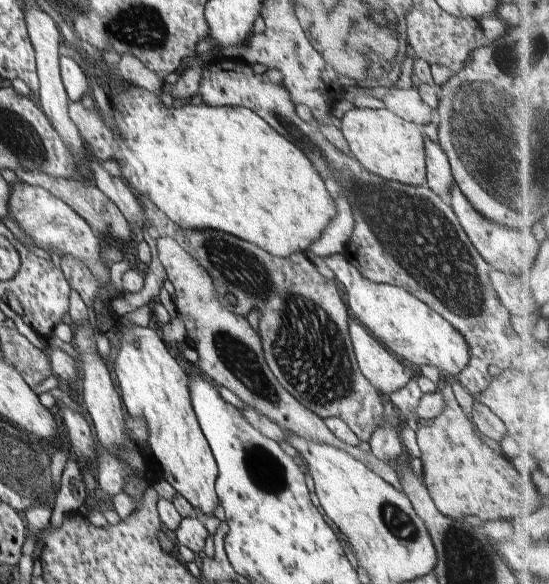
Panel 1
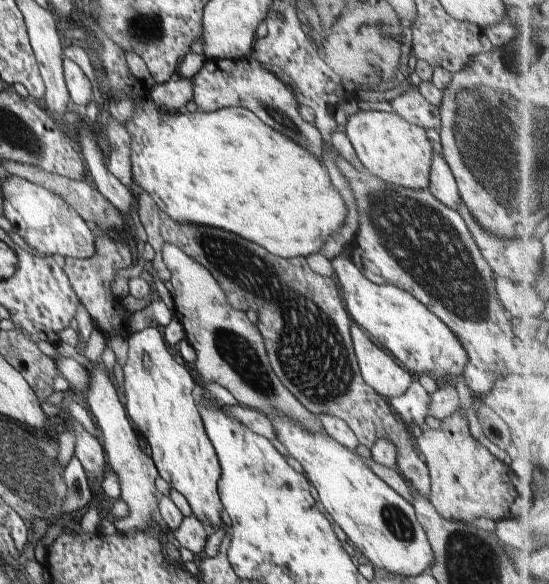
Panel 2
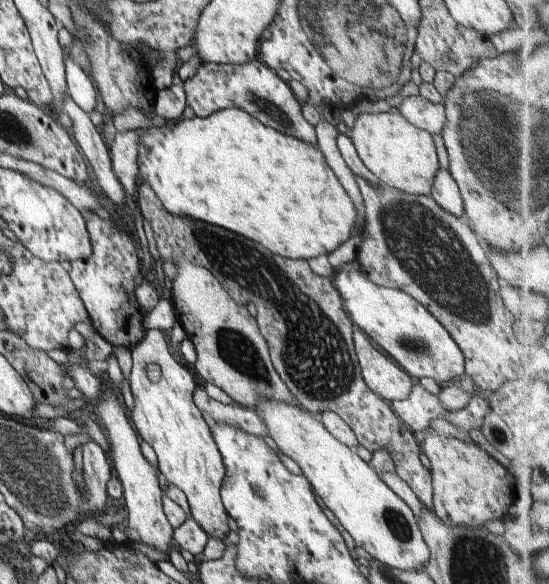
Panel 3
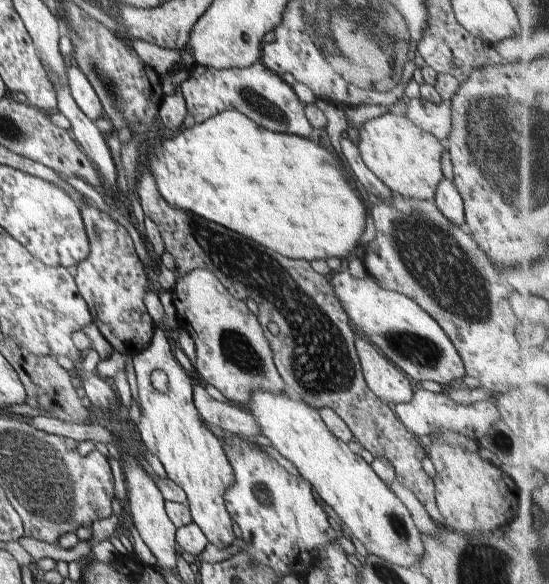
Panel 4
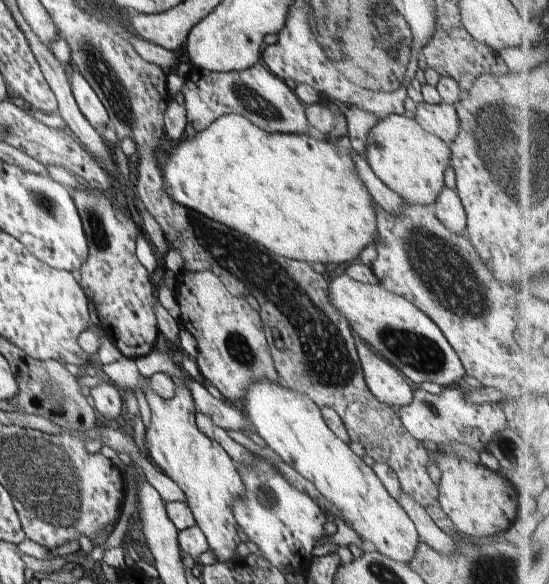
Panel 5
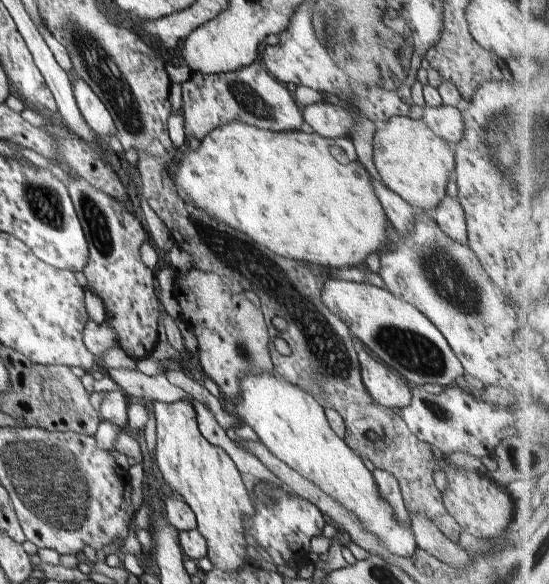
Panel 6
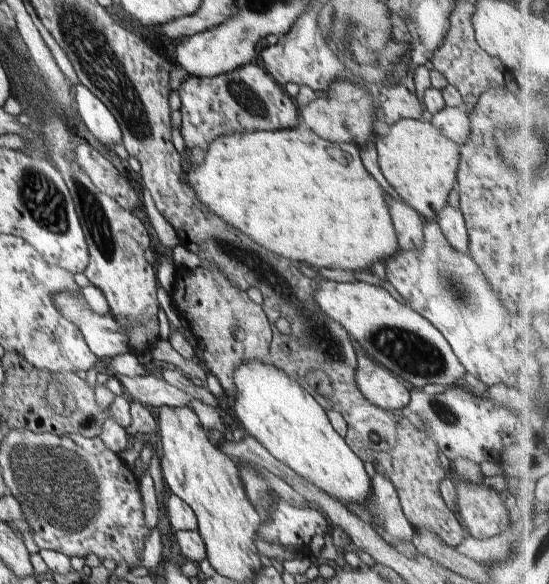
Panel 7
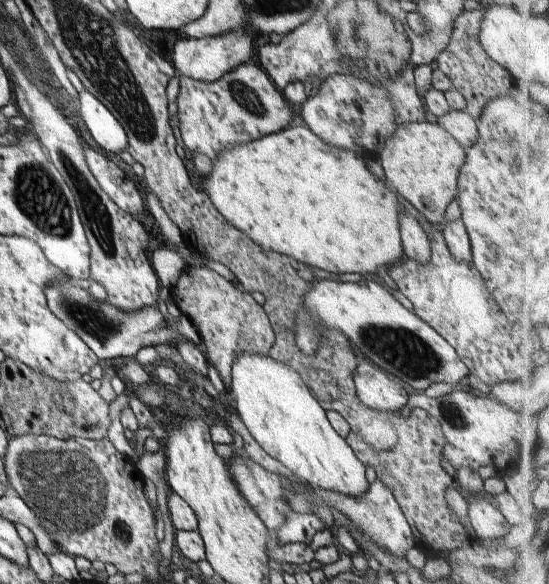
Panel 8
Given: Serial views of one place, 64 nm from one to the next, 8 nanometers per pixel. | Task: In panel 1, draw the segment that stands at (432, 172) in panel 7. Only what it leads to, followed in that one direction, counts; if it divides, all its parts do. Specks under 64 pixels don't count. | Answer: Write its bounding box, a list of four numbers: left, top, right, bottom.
[336,109,427,187]

